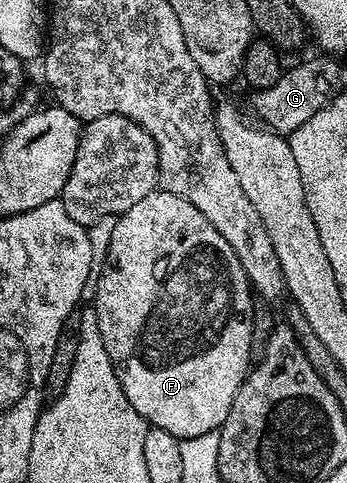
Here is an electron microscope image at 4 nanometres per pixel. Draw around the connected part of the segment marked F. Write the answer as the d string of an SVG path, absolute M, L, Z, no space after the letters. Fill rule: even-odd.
M155 189L150 195L143 197L143 201L135 201L135 205L131 205L131 209L127 209L122 215L116 216L114 223L117 224L114 225L113 231L110 230L108 232L109 248L107 249L105 264L99 268L99 274L95 279L95 287L97 283L97 307L95 307L95 314L99 317L99 333L103 337L103 349L107 349L107 357L111 357L111 365L115 369L115 377L119 377L119 385L123 385L123 393L127 393L127 401L131 401L131 405L135 405L135 413L139 413L150 427L163 429L180 440L199 437L202 433L220 431L221 426L227 421L227 413L231 413L231 405L239 393L241 384L245 382L245 377L251 370L248 350L250 348L255 295L249 286L249 279L245 275L243 265L239 265L239 257L235 257L235 249L231 249L231 245L227 245L225 238L219 234L219 229L215 229L215 225L211 225L211 221L207 221L207 217L203 217L203 213L199 213L199 209L195 209L195 205L191 205L191 201L183 201L183 197L160 189Z

